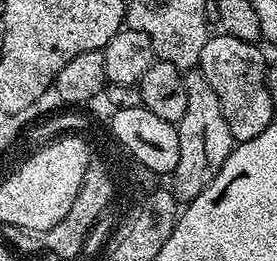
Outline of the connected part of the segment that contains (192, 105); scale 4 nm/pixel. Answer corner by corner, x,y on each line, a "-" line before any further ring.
200,68
184,71
187,88
187,108
183,112
183,120
175,125
179,136
179,164
175,164
171,175
173,197
178,203
188,204
193,201
207,184
223,168
229,153
233,151
234,140
231,128
227,128
227,120
223,120
223,108
219,108
219,99
211,84
207,84
207,76
203,76

